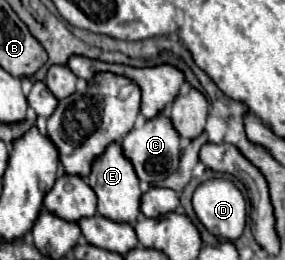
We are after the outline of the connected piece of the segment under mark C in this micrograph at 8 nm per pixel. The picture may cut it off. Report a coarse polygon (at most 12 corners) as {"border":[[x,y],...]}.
{"border":[[164,114],[122,138],[138,178],[162,182],[180,164],[180,134]]}

